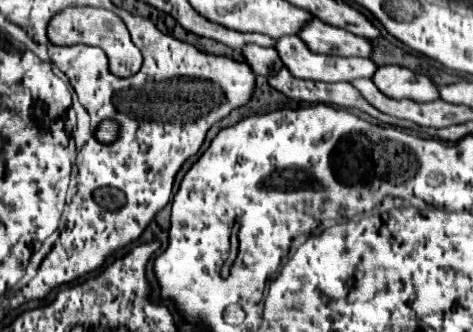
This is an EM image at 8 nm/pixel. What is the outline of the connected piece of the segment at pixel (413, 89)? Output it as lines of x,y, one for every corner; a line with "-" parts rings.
400,65
378,67
376,75
372,75
372,81
384,95
392,99
414,99
414,101
440,99
438,87
426,75
418,75

